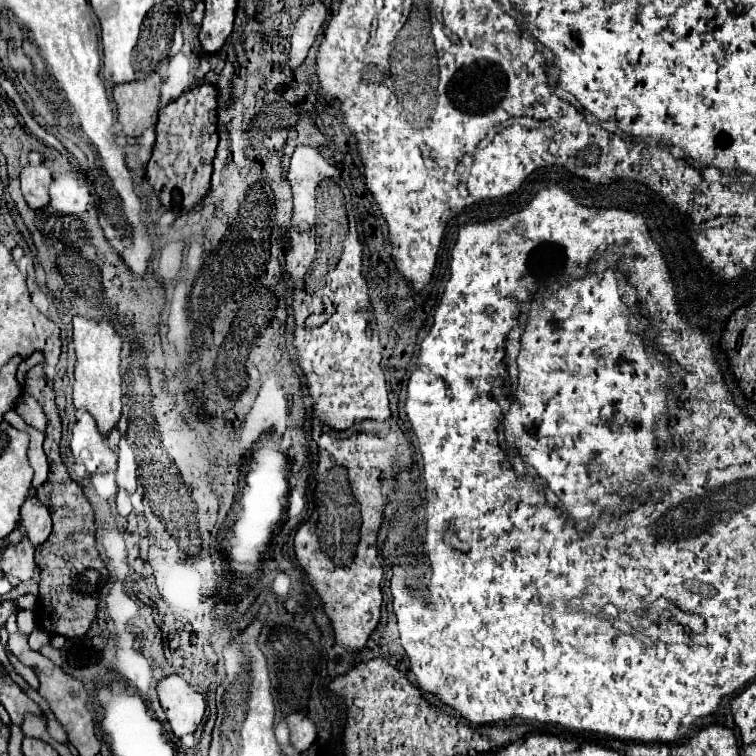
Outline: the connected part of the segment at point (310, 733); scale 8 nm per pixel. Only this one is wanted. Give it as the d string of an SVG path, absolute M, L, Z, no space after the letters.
M292 712L292 714L286 716L286 724L288 724L288 730L290 730L290 744L298 752L308 750L312 746L312 742L316 740L314 722L302 712Z

